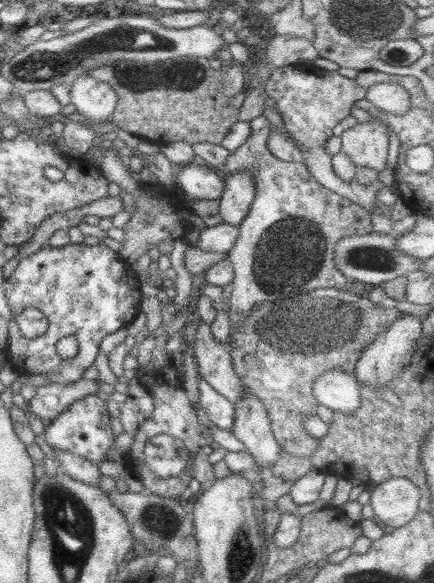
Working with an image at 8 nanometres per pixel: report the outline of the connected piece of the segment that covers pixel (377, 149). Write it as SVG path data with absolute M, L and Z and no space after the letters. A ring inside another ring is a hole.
M375 118L368 123L358 123L340 136L340 152L347 155L357 169L367 167L379 173L386 168L389 148L387 129L385 123Z

